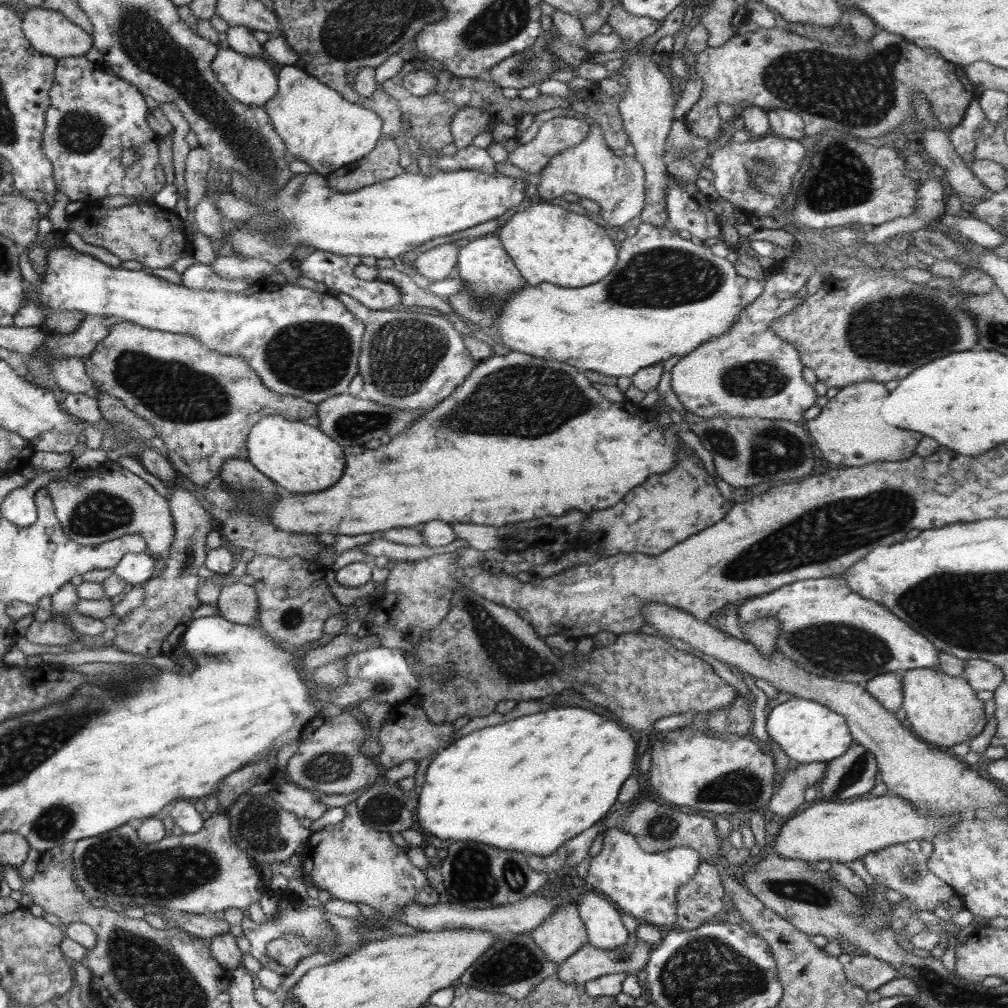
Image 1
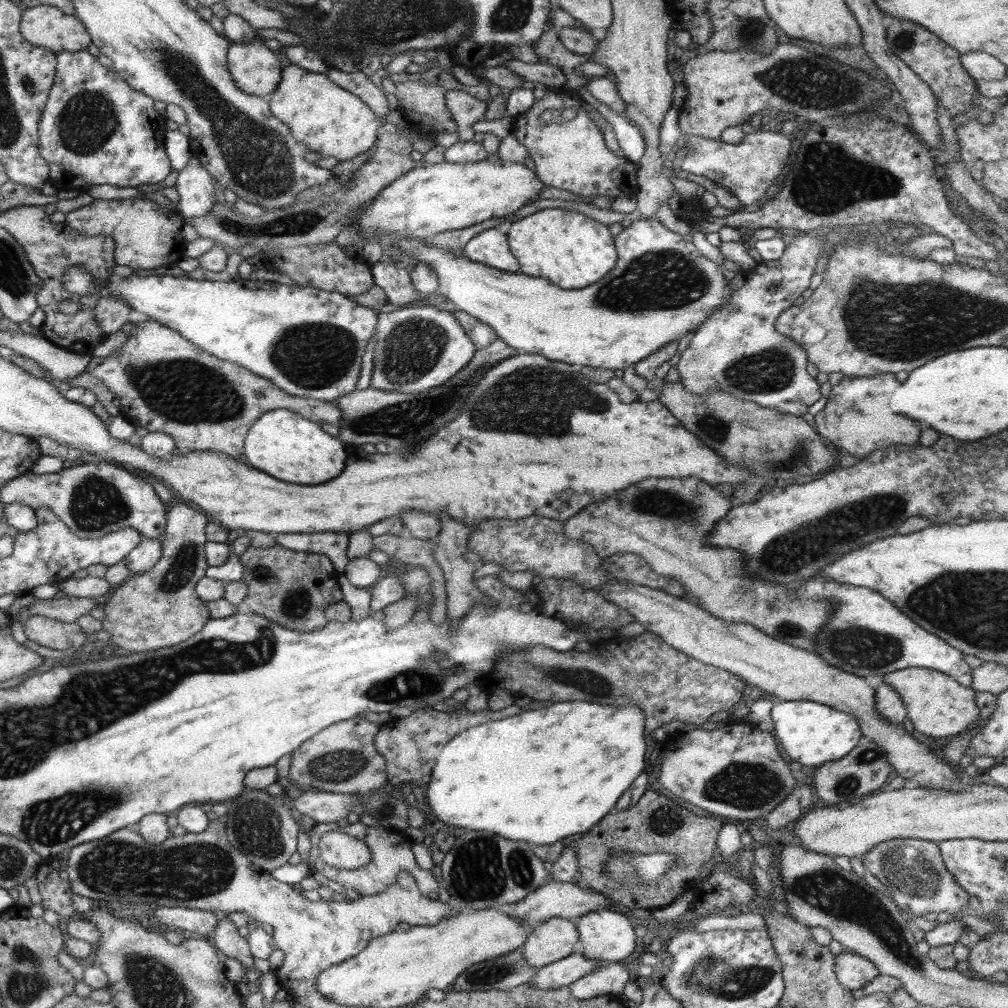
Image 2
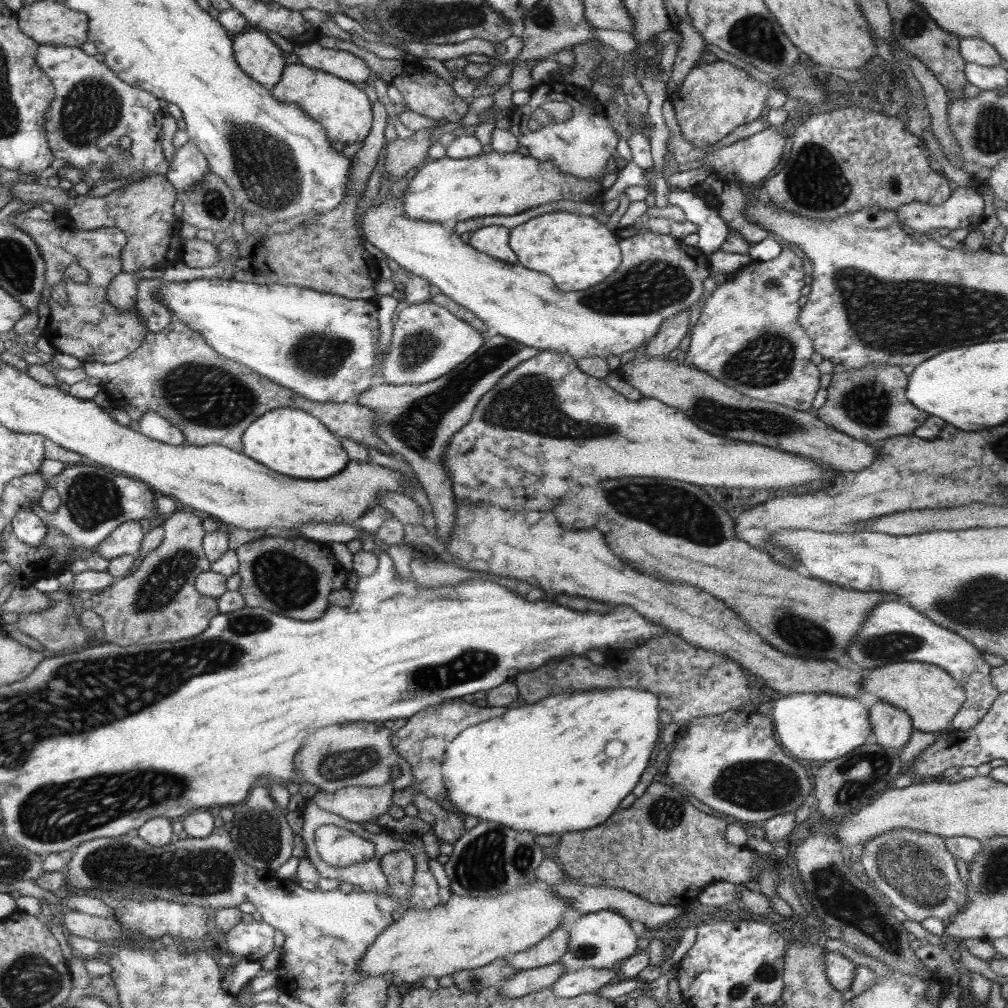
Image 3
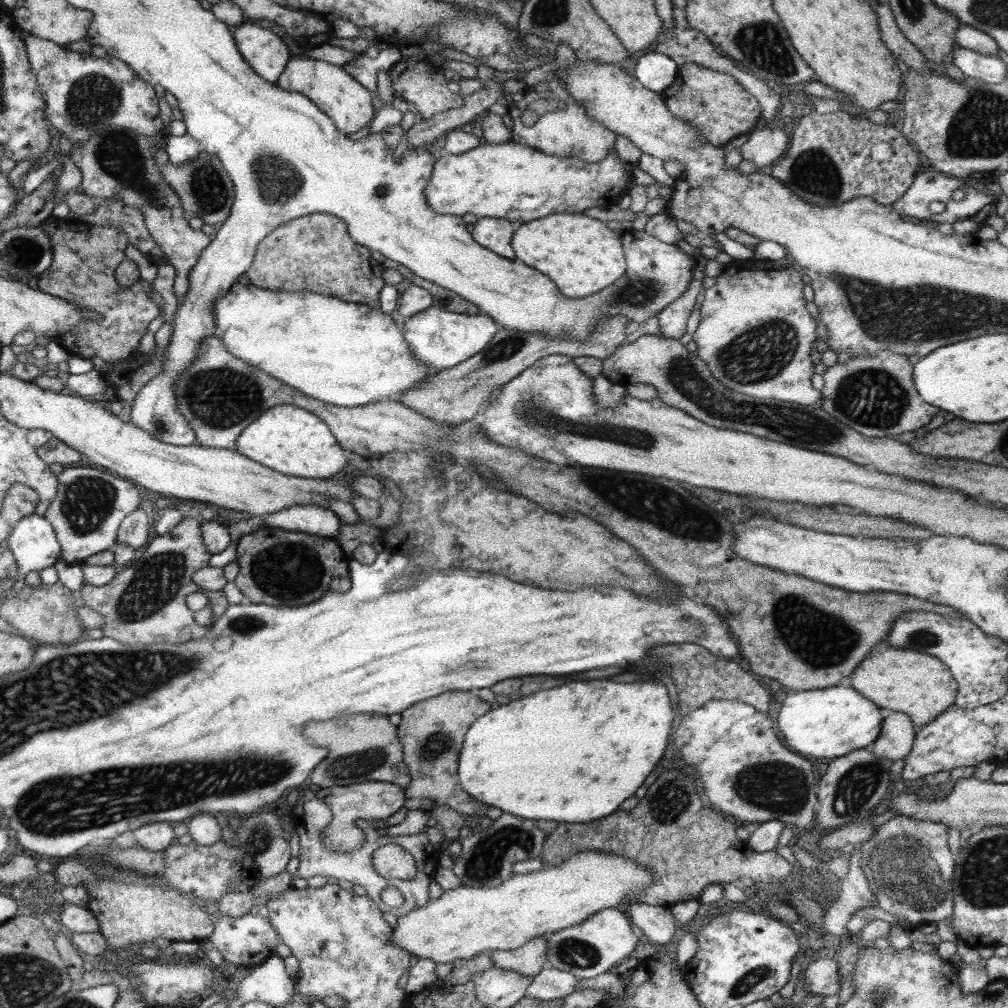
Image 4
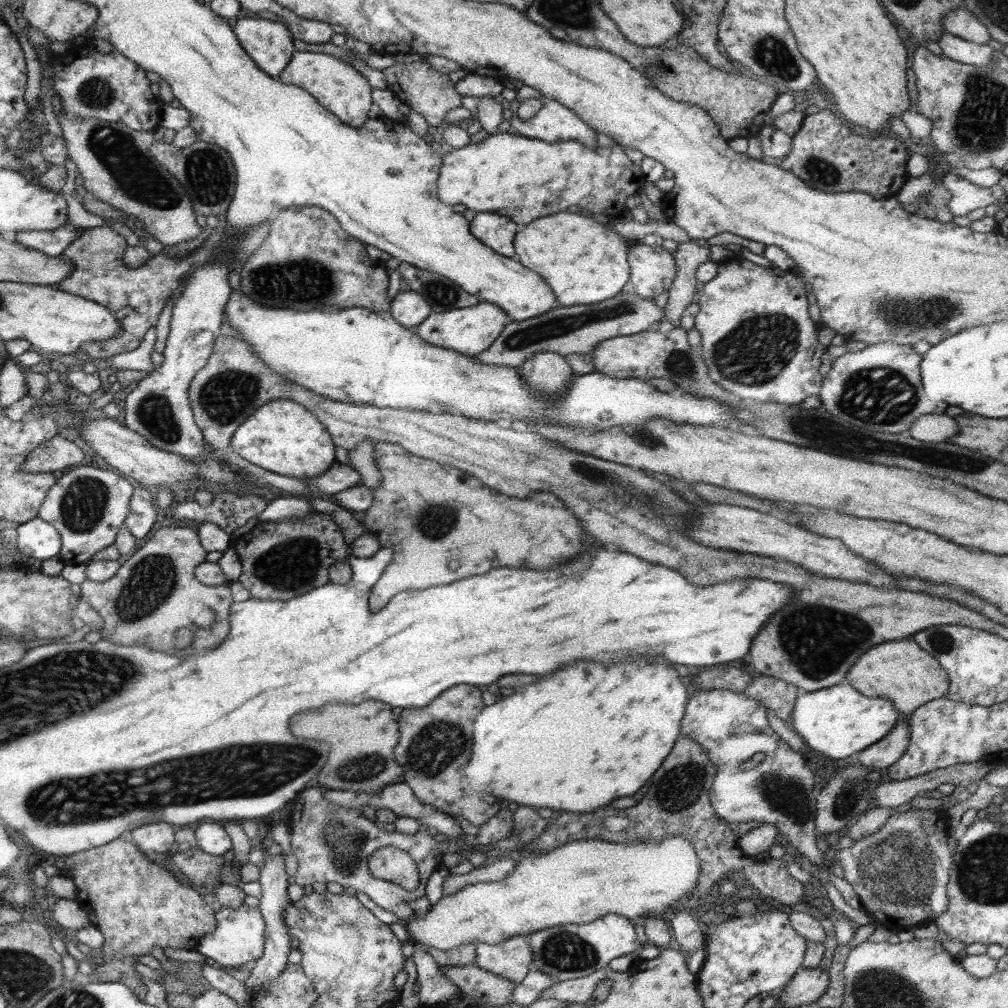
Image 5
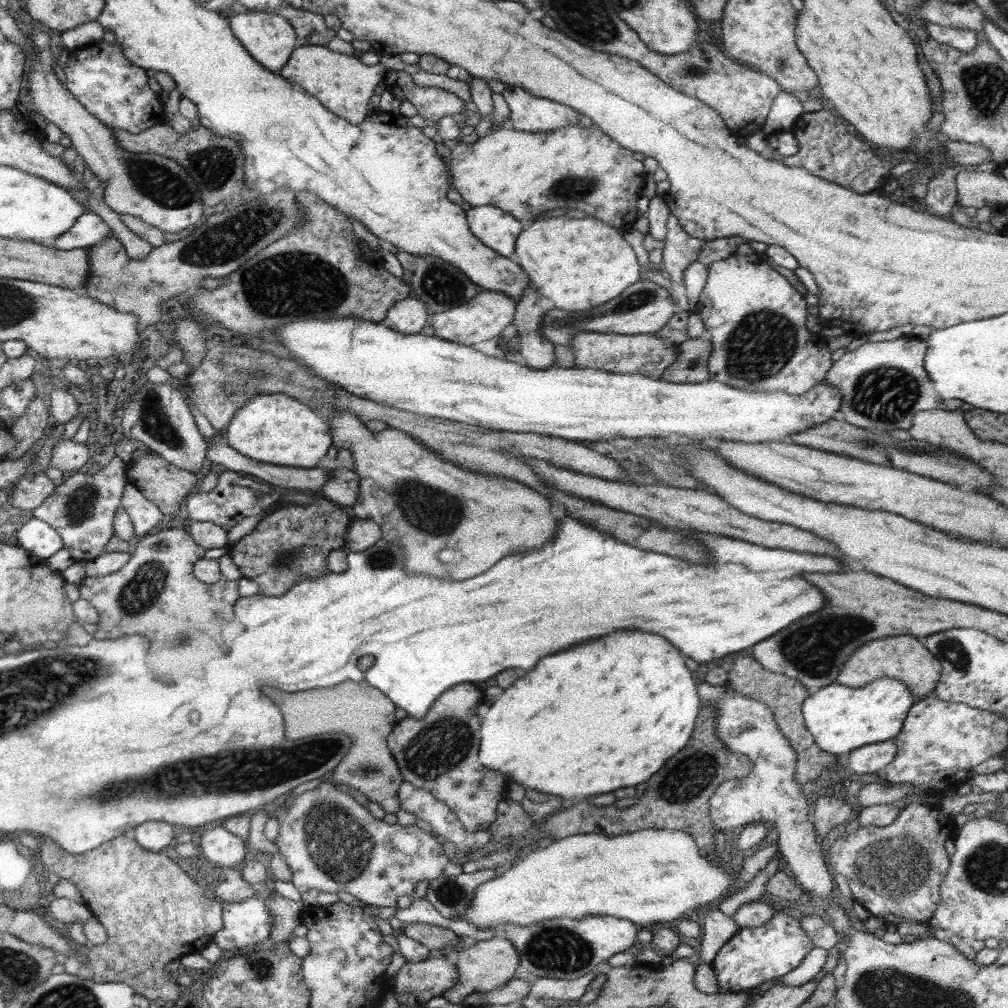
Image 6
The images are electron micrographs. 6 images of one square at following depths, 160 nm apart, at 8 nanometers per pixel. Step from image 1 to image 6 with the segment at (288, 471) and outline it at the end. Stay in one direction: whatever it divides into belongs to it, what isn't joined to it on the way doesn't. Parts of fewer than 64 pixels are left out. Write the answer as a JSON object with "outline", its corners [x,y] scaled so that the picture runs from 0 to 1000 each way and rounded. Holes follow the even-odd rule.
{"outline":[[[263,390],[251,393],[234,409],[221,431],[230,444],[246,454],[276,462],[312,464],[323,458],[323,449],[330,440],[327,426],[324,419],[297,397],[280,390]]]}

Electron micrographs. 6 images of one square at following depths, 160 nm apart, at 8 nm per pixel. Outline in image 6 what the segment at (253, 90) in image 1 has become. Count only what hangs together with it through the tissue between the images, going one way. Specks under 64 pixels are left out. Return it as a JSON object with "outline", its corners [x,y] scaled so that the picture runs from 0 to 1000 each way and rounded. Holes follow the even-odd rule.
{"outline":[[[248,11],[246,13],[231,13],[226,21],[230,32],[248,53],[248,56],[262,64],[269,71],[277,70],[286,62],[295,43],[292,27],[273,12]]]}

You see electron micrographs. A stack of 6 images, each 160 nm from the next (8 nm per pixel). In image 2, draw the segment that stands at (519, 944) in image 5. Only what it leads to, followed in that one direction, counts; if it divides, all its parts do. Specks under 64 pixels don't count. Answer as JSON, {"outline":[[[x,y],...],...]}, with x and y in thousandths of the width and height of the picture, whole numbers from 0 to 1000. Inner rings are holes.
{"outline":[[[549,910],[528,922],[518,942],[521,951],[535,961],[565,948],[574,938],[574,925],[569,914]]]}

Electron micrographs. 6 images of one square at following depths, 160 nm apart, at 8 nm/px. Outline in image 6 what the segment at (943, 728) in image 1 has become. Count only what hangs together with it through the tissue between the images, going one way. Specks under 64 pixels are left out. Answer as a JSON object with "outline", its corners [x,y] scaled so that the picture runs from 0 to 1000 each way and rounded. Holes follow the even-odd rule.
{"outline":[[[905,630],[870,633],[849,643],[833,664],[830,677],[843,683],[853,683],[874,671],[894,675],[909,692],[927,686],[935,669],[933,656],[912,633]]]}

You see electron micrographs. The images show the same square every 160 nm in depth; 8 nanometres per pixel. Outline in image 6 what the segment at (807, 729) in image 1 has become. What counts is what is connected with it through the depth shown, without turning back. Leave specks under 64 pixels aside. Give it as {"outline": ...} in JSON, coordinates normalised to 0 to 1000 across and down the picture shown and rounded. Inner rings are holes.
{"outline":[[[874,671],[853,683],[843,683],[829,677],[811,686],[805,686],[798,693],[795,703],[800,722],[806,727],[809,737],[817,746],[835,749],[859,738],[885,734],[893,726],[903,701],[908,697],[907,692],[901,680],[894,675]]]}

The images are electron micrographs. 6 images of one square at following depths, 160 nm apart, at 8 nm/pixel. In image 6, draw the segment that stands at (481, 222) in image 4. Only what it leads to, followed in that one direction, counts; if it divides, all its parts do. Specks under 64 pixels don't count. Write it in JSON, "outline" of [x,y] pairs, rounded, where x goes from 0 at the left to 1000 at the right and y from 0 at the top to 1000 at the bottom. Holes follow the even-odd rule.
{"outline":[[[468,204],[461,210],[468,232],[498,254],[510,256],[511,240],[518,223],[511,214],[490,204]]]}

